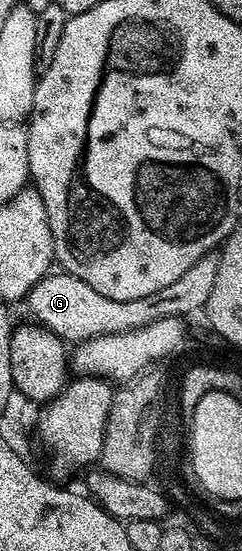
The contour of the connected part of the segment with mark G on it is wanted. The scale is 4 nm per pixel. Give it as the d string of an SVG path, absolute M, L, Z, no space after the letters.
M217 251L208 252L198 262L194 262L177 281L160 290L158 294L146 294L146 298L134 298L130 302L114 302L114 298L98 294L94 286L86 286L86 282L82 282L77 276L70 276L60 270L45 276L28 291L26 305L28 304L28 312L32 315L29 317L40 327L49 328L65 342L83 342L99 336L133 332L142 326L150 326L150 322L158 322L161 318L182 318L199 309L201 311L207 305L218 276L219 261Z

